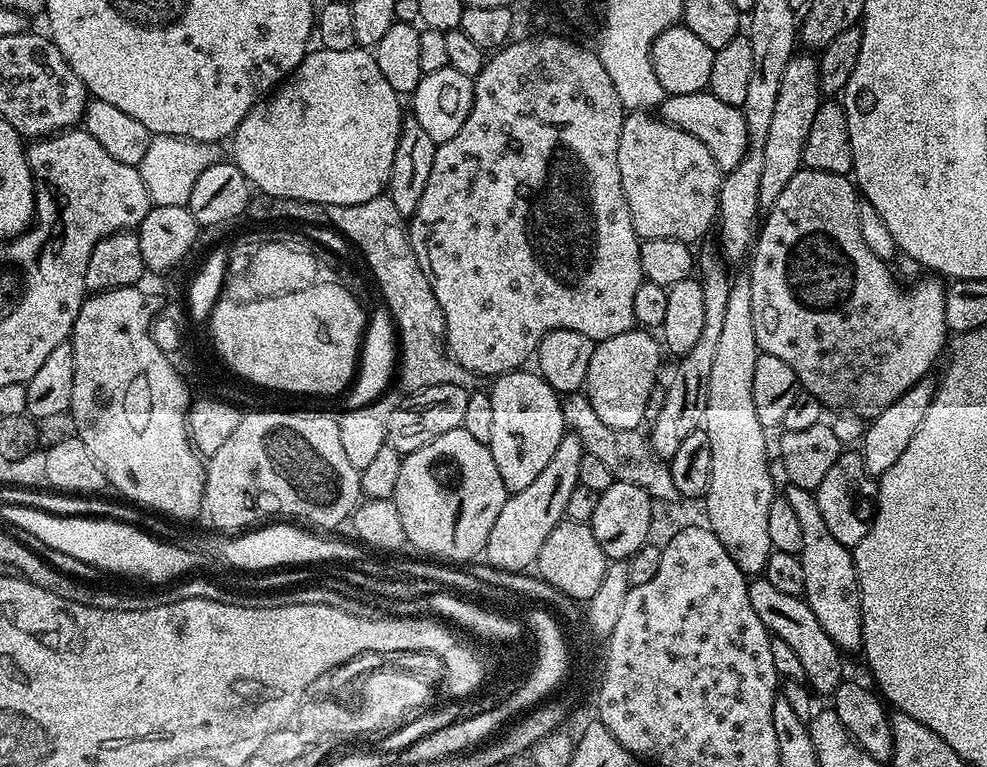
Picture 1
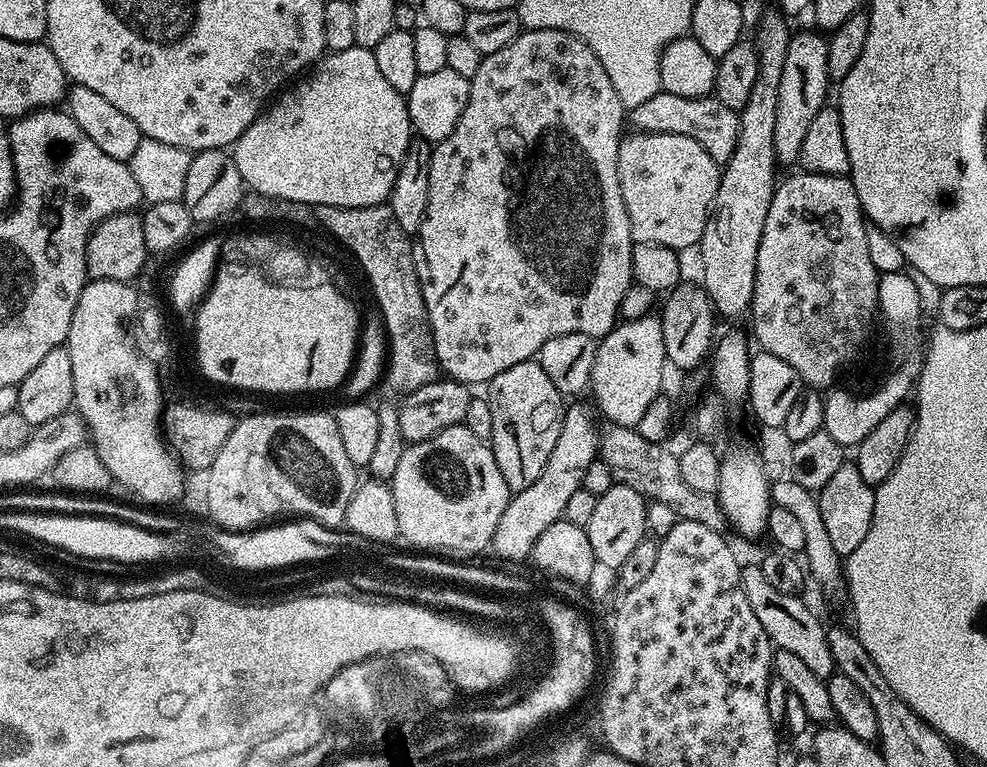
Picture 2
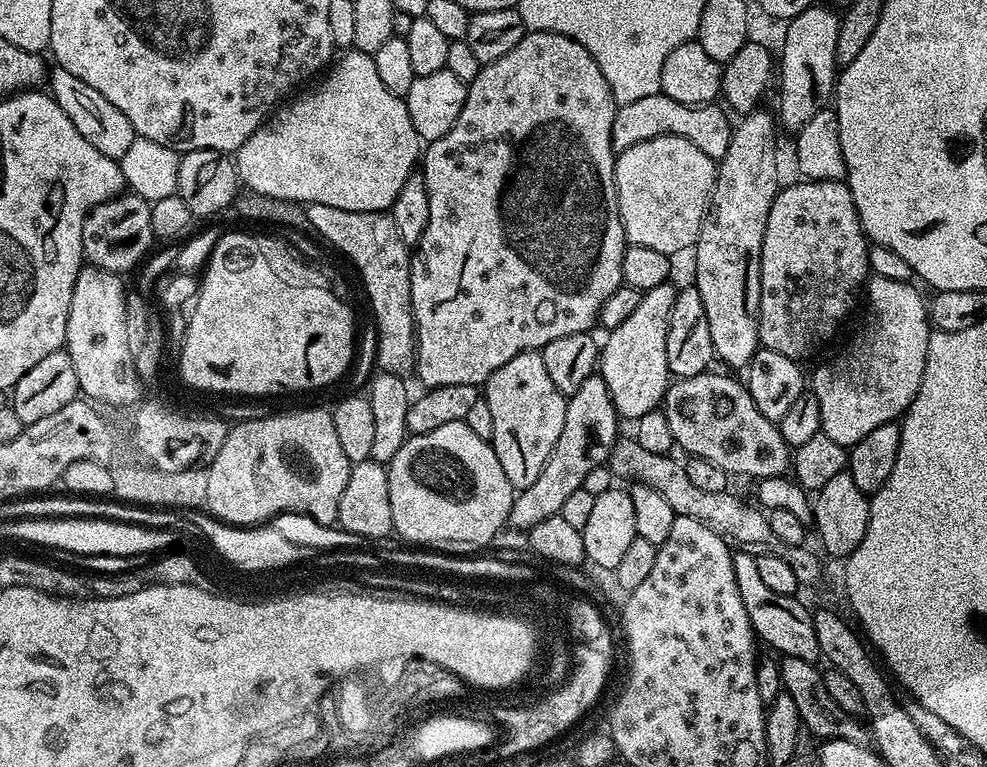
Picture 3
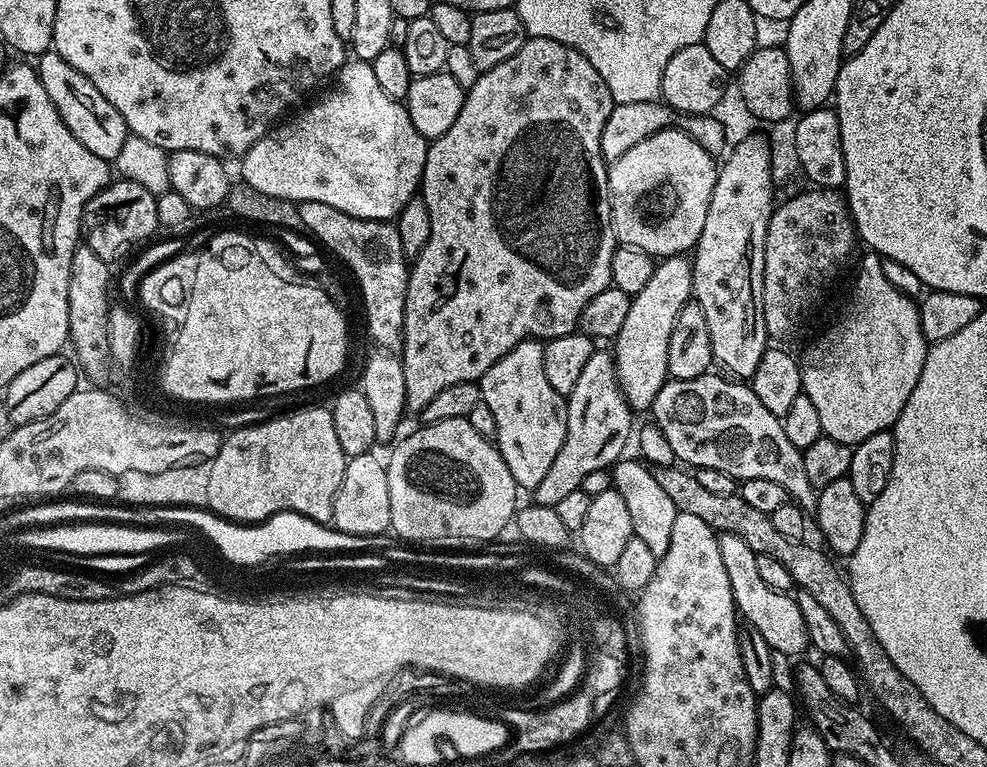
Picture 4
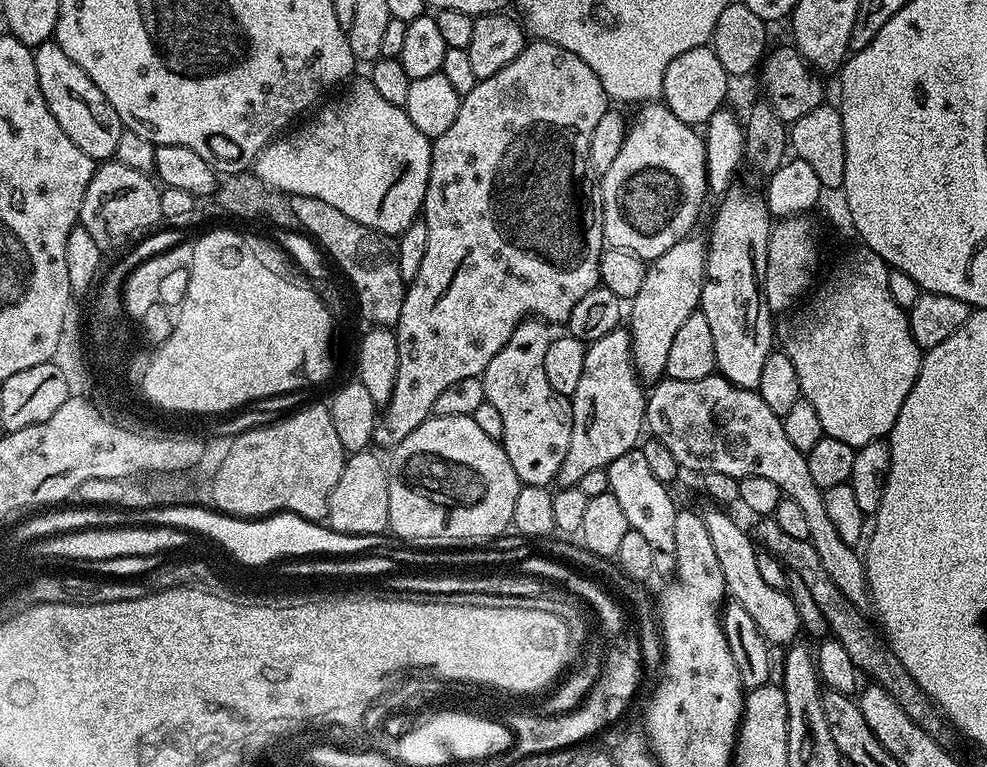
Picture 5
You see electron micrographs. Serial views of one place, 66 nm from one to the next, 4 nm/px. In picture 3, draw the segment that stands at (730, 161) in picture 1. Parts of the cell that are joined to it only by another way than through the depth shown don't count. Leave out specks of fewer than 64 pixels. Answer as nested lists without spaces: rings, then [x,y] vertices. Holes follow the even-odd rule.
[[[655,92],[646,98],[637,98],[634,102],[626,102],[617,107],[612,127],[612,151],[619,154],[630,150],[630,146],[638,146],[638,142],[650,142],[650,138],[677,136],[686,138],[686,142],[694,142],[694,146],[698,146],[698,150],[702,150],[706,158],[718,162],[730,146],[734,127],[733,121],[728,121],[727,115],[729,116],[729,113],[716,102],[674,102],[674,98],[670,98],[665,92]]]

